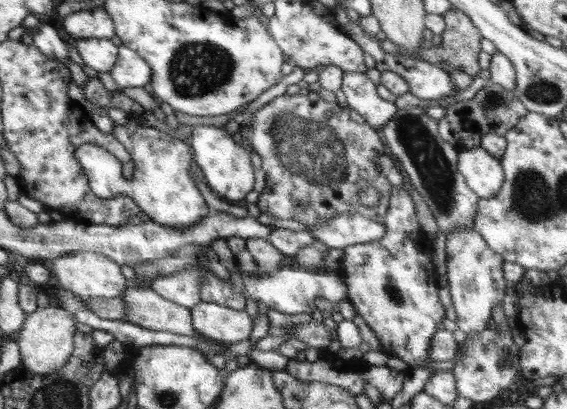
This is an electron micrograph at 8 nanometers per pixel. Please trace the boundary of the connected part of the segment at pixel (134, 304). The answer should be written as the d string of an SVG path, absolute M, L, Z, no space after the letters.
M136 287L124 290L120 296L126 302L126 318L149 330L166 330L185 336L202 338L194 329L190 309L163 298L151 288Z

